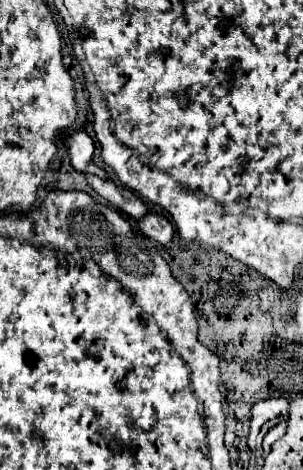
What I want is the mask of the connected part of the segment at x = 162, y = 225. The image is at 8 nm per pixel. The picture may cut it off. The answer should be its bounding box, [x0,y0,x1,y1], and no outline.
[140,212,174,248]

